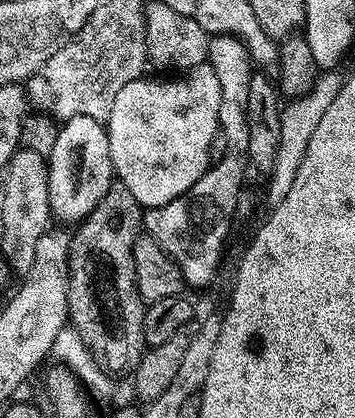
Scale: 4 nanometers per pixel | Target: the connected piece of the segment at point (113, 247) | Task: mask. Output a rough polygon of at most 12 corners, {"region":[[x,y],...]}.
{"region":[[115,179],[70,238],[68,321],[98,366],[148,348],[143,228]]}

